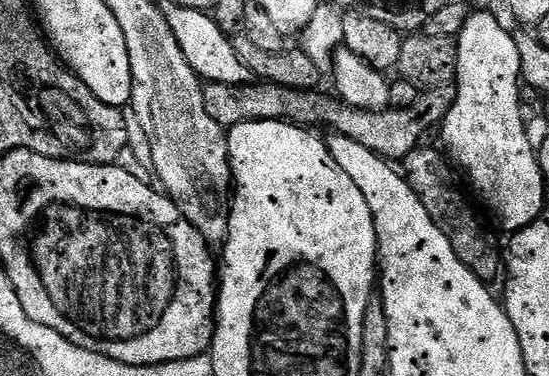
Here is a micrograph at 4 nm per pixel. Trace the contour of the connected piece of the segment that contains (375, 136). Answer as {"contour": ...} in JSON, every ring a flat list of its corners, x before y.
{"contour":[[252,81,250,83,238,83,235,87,228,83,203,83,203,96,205,97,205,109,213,121,220,123,223,128,230,129,242,123,255,123,259,119,278,119,280,121,290,121,305,128,319,129,319,126,328,127,328,132,344,135,357,145,365,145,373,154,379,155,388,161,402,161,410,151,420,146,423,134,430,127,438,128,442,124,443,118,449,113,449,109,455,100,454,86,429,87,420,94,419,99,409,108,391,107,387,110,367,111,365,108,355,108,346,106,342,99,332,97,332,99,322,99,318,90,314,91,294,91,288,87,279,87,276,83,265,83,262,81]]}

